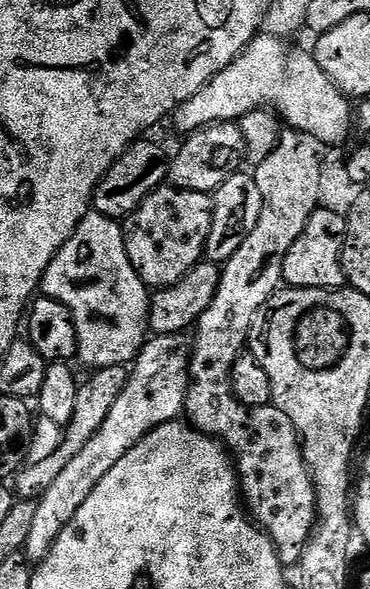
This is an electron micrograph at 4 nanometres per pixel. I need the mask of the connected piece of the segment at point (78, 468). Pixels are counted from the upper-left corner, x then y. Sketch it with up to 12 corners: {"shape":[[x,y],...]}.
{"shape":[[149,337],[102,428],[36,502],[39,564],[102,476],[184,414],[190,342]]}

